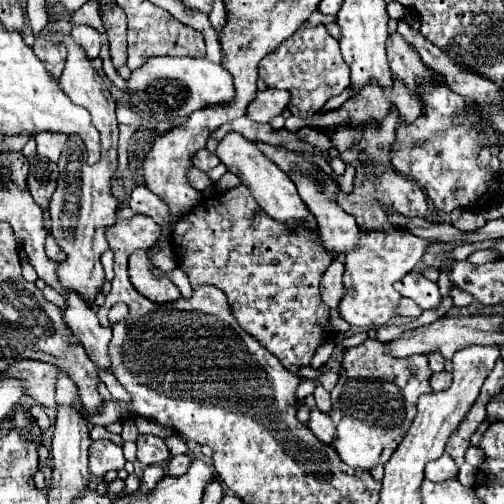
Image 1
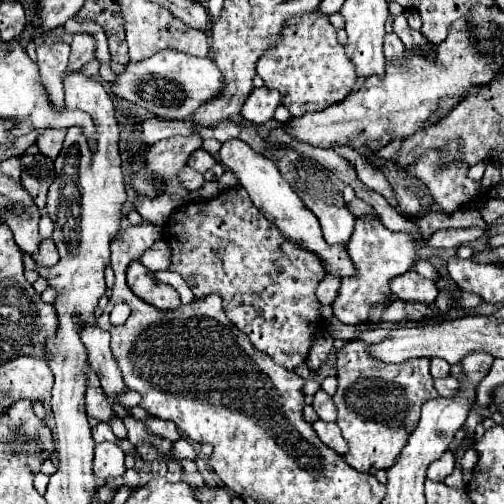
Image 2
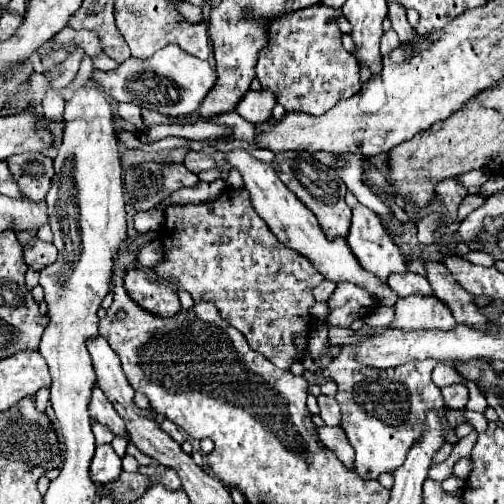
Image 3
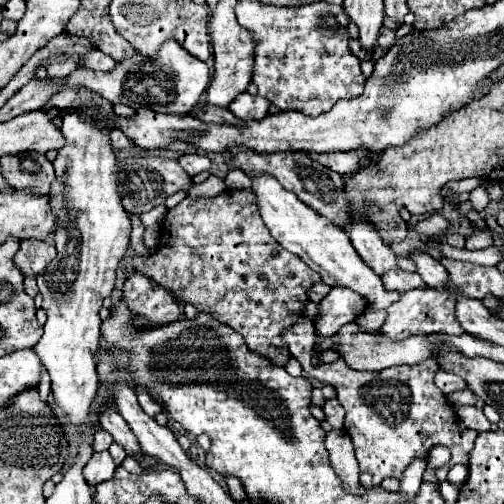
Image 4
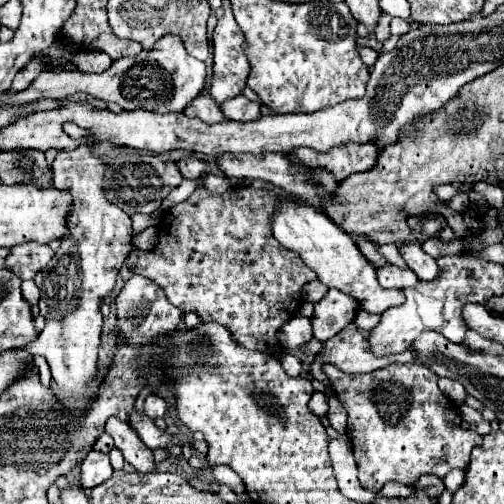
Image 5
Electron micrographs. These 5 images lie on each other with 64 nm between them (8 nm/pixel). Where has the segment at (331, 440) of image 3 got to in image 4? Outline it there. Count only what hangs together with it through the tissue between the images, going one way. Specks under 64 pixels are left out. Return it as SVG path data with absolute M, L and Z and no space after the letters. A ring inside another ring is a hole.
M330 430L326 434L326 448L330 452L332 466L336 468L336 474L344 480L344 486L348 488L348 492L362 492L358 484L358 462L346 432Z

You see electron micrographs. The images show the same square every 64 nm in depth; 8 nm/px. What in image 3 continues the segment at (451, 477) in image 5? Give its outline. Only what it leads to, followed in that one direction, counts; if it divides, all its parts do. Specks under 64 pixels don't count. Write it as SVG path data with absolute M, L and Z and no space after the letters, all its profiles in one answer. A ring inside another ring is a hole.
M470 456L458 460L456 466L454 466L454 474L456 474L458 478L462 478L462 480L466 480L466 476L470 474L470 470L472 470L472 458L470 458Z

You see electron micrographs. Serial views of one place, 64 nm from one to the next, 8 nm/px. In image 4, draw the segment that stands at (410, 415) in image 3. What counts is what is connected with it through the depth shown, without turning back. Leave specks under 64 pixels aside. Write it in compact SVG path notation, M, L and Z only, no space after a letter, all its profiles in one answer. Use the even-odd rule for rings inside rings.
M302 316L290 330L284 332L284 342L288 344L290 354L302 364L306 378L316 378L336 388L338 400L346 410L344 430L354 444L360 464L360 484L364 488L380 484L386 476L400 478L400 472L410 464L412 458L426 456L428 450L438 444L446 444L452 450L450 462L436 468L438 482L446 480L446 474L454 464L468 462L468 454L474 448L478 432L460 430L458 416L454 420L456 412L446 402L444 394L440 402L440 388L434 384L434 372L438 370L438 362L434 358L412 366L386 368L380 372L354 370L344 358L338 358L330 364L314 365L314 332L314 322Z

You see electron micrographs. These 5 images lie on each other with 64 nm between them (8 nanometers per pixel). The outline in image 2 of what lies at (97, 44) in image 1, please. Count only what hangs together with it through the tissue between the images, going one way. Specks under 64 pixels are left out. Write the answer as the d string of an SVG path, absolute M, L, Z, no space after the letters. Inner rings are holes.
M76 32L72 36L72 54L70 54L70 64L68 64L68 70L66 74L72 70L72 68L82 68L86 62L94 60L94 50L96 50L96 40L92 34L86 34L86 32Z

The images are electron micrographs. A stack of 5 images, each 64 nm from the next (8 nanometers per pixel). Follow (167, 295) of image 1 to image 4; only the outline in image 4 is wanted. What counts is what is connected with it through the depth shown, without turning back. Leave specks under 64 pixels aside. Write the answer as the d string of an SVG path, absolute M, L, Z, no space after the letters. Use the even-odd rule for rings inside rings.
M132 272L126 278L122 292L136 326L162 326L174 322L182 314L172 292L140 272Z

